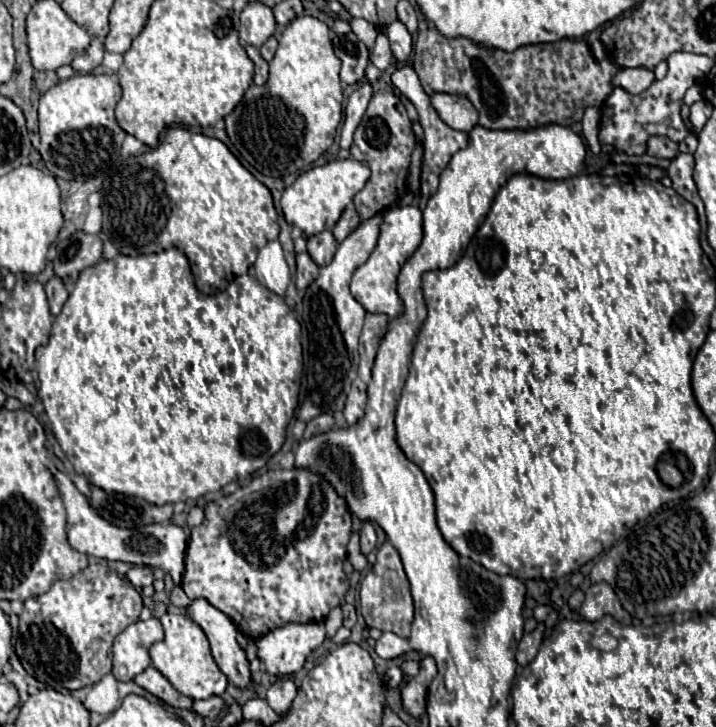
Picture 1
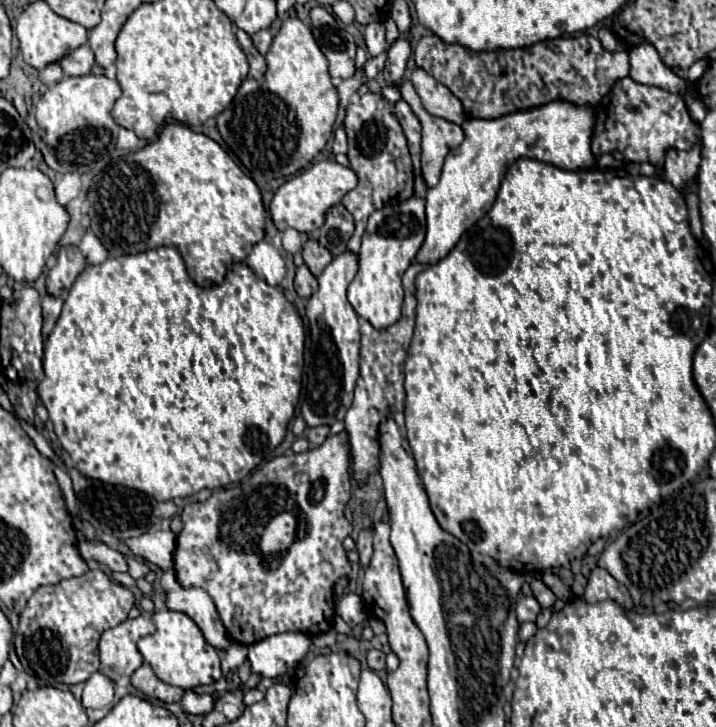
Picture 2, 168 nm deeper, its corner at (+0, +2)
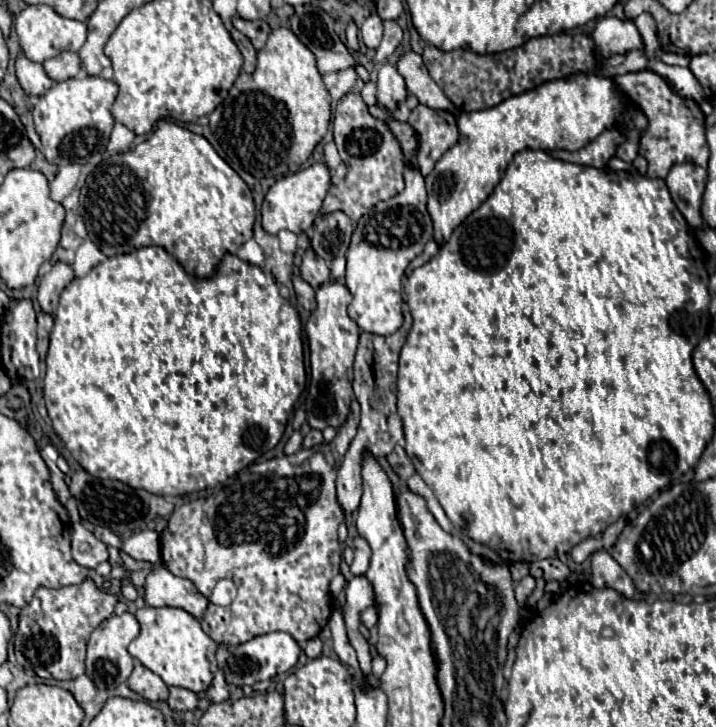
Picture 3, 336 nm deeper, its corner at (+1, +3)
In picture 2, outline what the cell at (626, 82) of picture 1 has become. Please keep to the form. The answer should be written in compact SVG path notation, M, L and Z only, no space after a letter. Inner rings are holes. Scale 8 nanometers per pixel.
M638 46L630 50L630 78L638 84L646 86L658 86L664 90L680 92L684 94L686 102L694 98L694 94L686 92L686 82L682 82L664 62L660 62L660 56L652 46Z

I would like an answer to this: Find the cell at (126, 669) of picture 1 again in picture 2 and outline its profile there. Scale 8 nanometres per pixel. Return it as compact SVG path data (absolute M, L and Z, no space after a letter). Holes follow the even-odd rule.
M148 616L124 620L116 628L110 628L100 638L100 672L112 682L118 682L124 674L130 676L142 666L142 654L138 652L138 640L154 634L156 626Z

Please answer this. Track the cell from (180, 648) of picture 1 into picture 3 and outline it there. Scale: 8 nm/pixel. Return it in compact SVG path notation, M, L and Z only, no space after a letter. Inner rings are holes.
M143 607L137 609L135 617L141 625L141 633L129 645L133 659L157 673L167 685L177 685L195 693L201 693L211 685L217 671L217 643L203 631L199 619L175 607Z

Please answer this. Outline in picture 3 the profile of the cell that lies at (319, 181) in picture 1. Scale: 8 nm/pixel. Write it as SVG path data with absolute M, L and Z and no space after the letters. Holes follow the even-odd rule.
M315 163L307 169L301 169L293 175L287 175L279 181L275 181L265 199L263 199L263 207L261 207L261 225L269 235L277 235L281 229L293 231L293 233L303 233L307 229L311 229L315 217L319 215L321 203L329 191L331 185L331 175L329 169L325 167L325 163Z

